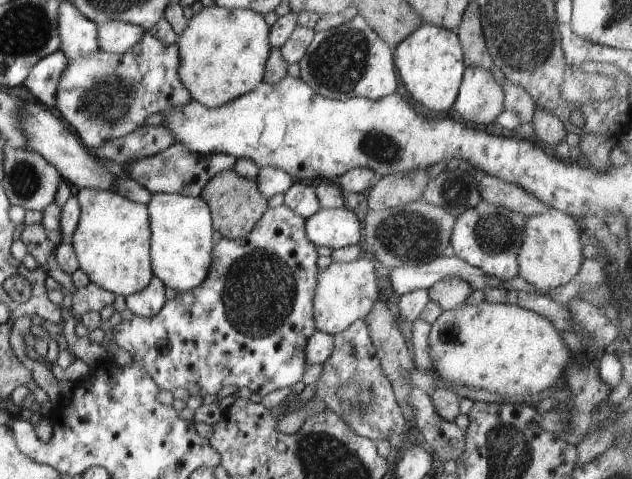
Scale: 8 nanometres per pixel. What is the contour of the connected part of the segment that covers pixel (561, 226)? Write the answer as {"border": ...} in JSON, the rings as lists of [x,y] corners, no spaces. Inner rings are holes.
{"border":[[[551,208],[550,211],[528,217],[525,234],[518,254],[519,276],[542,294],[570,283],[584,261],[581,228],[577,219]]]}

